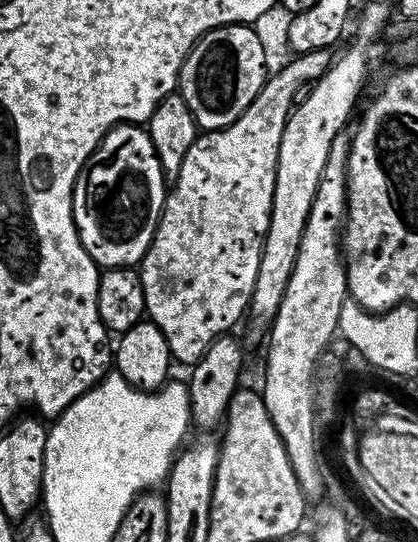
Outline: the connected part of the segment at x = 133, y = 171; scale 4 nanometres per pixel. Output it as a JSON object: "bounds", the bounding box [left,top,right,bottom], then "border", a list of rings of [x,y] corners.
{"bounds":[71,124,165,268],"border":[[[120,124],[112,128],[107,134],[104,134],[103,139],[99,142],[99,147],[94,150],[85,165],[75,177],[75,190],[71,193],[71,211],[73,212],[73,220],[75,227],[79,233],[81,244],[85,248],[85,252],[89,252],[89,256],[95,261],[95,265],[100,268],[130,268],[129,266],[142,263],[143,258],[147,255],[147,250],[151,246],[151,241],[155,235],[155,229],[159,223],[160,216],[163,215],[163,203],[165,201],[165,179],[163,177],[163,169],[159,163],[157,152],[153,148],[153,140],[151,135],[147,133],[142,125],[126,126]]]}

